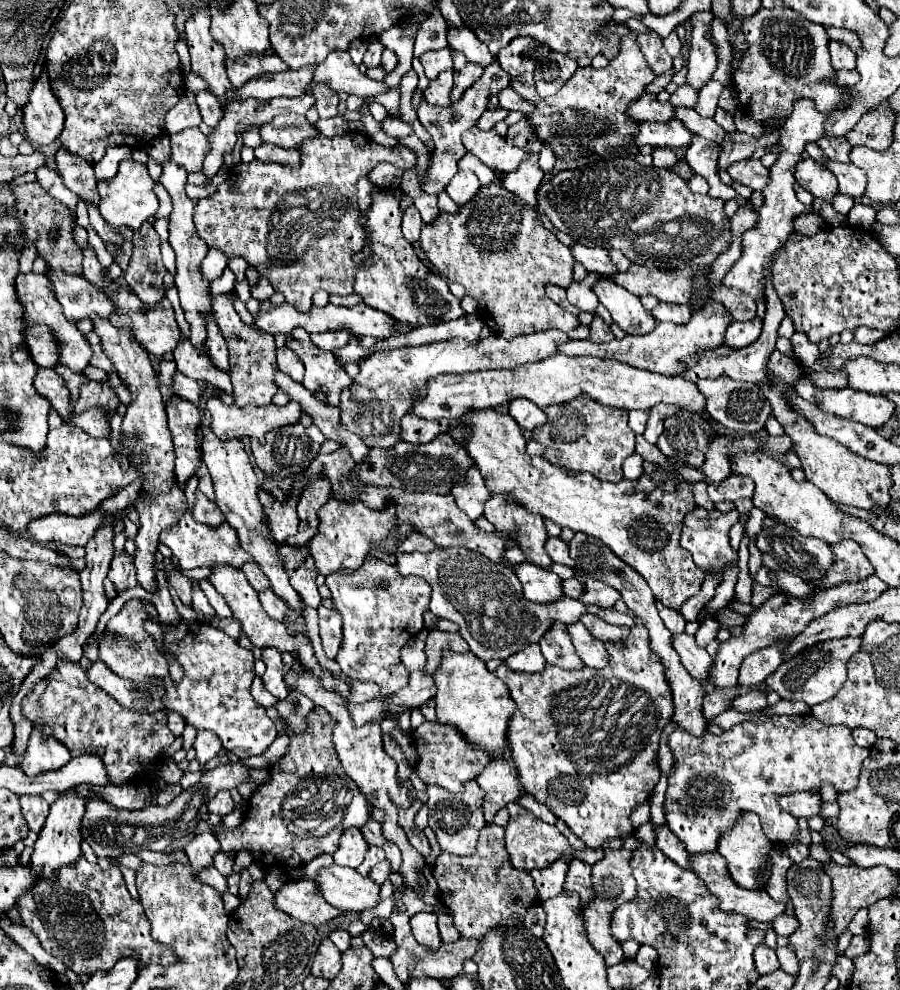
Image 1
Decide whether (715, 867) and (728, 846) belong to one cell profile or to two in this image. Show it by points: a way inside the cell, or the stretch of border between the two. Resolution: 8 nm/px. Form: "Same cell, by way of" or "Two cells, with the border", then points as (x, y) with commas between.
Two cells, with the border (717, 849), (717, 852), (725, 858), (728, 873), (735, 884), (748, 889), (762, 888)

